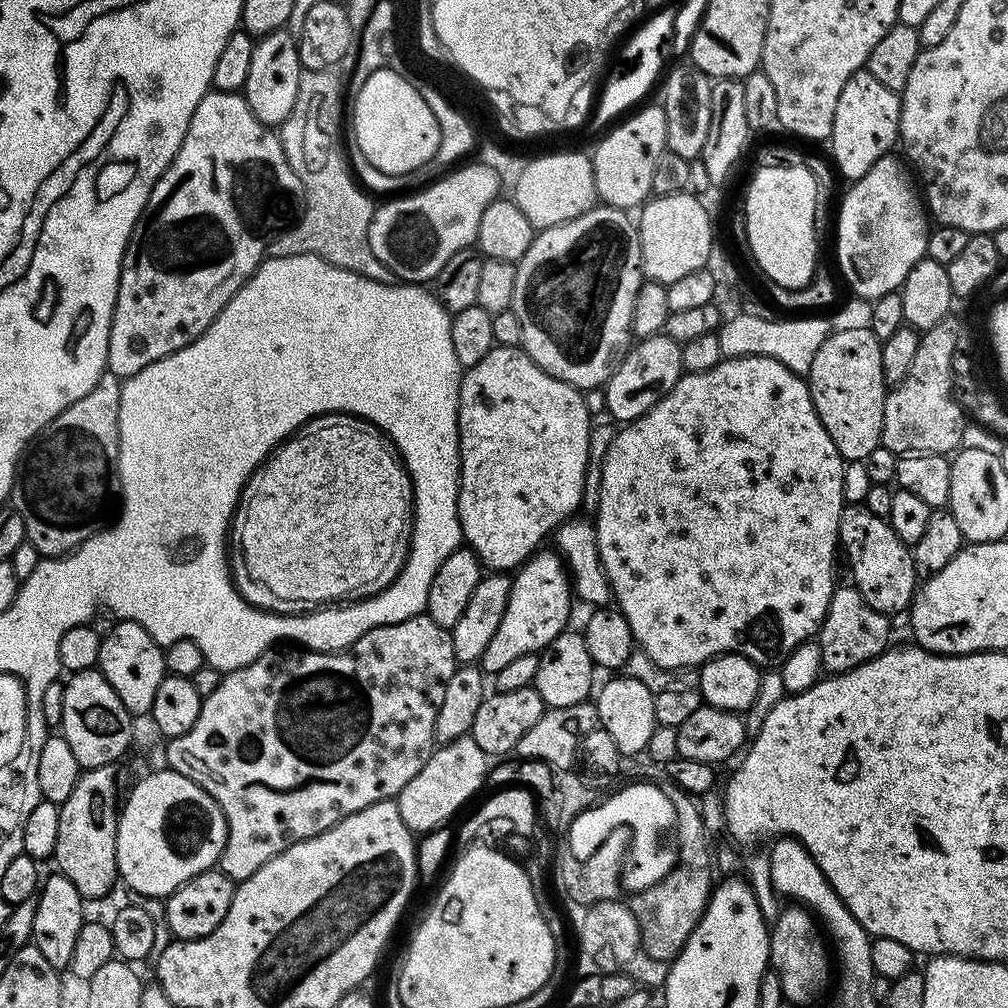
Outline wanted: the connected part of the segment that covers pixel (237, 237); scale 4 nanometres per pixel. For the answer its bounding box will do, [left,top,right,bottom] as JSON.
[107,90,298,378]

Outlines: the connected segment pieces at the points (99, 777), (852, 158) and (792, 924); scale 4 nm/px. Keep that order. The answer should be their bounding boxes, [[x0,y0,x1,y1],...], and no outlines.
[[52,765,118,902],[830,70,900,182],[769,904,830,1004]]

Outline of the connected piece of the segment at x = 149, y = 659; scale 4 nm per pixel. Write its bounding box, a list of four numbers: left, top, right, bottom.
[98,619,166,717]

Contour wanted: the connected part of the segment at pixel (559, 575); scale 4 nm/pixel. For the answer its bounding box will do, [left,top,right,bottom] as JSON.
[478,550,574,673]

